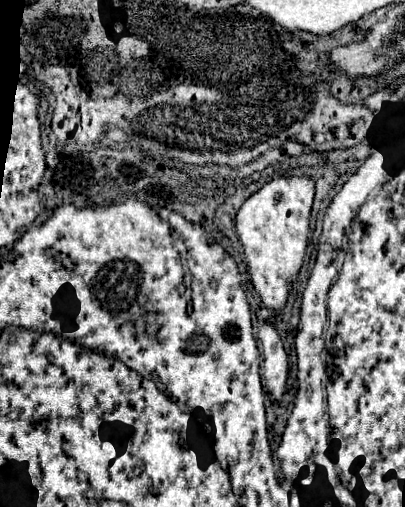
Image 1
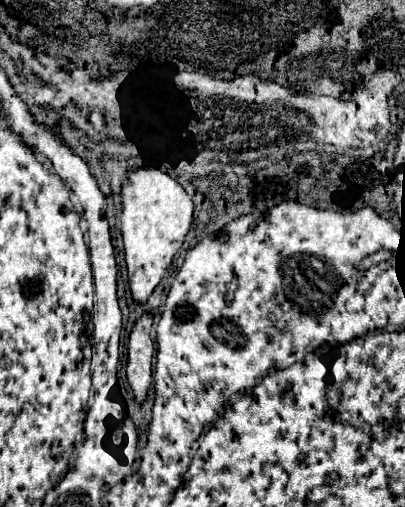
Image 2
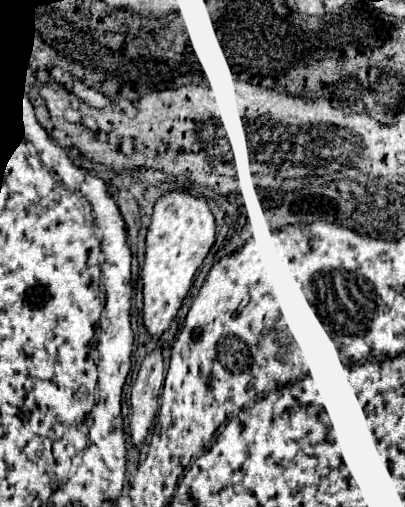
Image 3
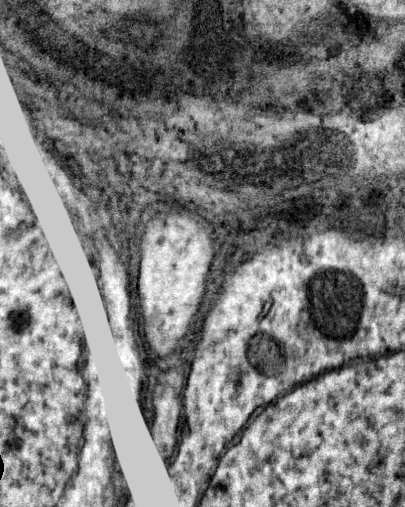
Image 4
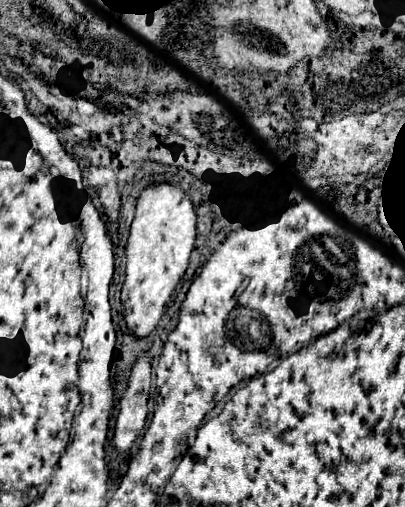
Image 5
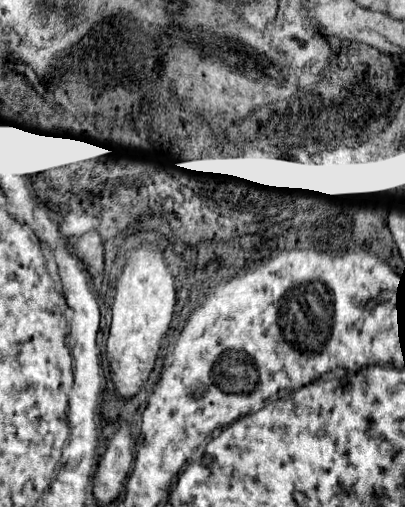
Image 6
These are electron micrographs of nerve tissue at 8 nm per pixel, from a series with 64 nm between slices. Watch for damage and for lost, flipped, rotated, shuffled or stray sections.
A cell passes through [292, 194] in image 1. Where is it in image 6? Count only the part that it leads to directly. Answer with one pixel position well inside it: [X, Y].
[144, 303]

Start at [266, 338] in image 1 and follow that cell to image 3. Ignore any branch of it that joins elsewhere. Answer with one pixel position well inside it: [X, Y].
[146, 393]

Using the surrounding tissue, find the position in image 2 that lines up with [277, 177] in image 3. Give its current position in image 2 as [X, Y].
[236, 171]

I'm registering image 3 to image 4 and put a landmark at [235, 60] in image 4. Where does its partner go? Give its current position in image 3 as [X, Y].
[276, 47]

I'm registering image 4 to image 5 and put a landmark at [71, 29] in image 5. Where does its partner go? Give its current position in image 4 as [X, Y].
[78, 59]

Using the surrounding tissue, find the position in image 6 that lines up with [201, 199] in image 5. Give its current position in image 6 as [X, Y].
[184, 248]

